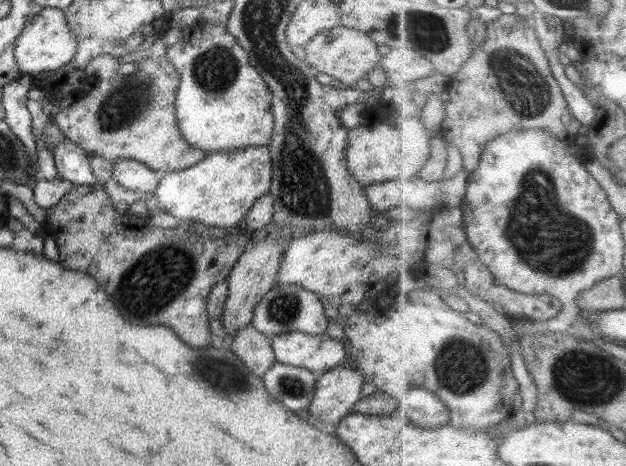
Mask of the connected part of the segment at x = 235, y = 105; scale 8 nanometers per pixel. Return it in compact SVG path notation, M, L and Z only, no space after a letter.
M200 18L193 23L191 27L186 29L186 36L181 42L171 45L166 51L166 58L175 67L175 70L180 74L180 83L177 87L175 99L175 116L179 124L179 131L182 137L193 145L195 148L203 152L221 152L223 150L235 150L237 148L245 148L246 146L262 146L268 147L273 136L273 113L271 110L271 103L273 98L272 90L269 85L263 80L262 74L250 63L249 51L245 50L239 41L228 33L225 23L209 23L205 19Z

